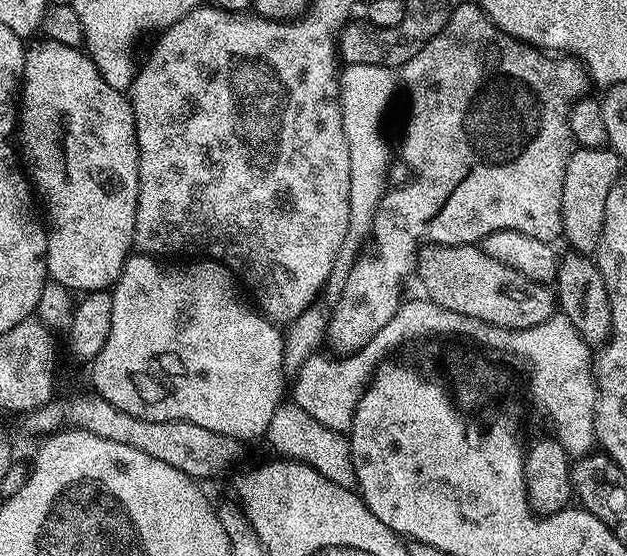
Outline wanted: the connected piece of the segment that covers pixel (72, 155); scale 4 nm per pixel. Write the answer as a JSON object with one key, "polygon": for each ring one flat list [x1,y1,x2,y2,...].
{"polygon":[[50,40,32,41,26,47,27,55,23,61,23,81,21,83,21,101,17,106,17,146,21,151,29,181,37,195,38,201,47,209,45,229,47,231,47,273,50,281,61,284,72,292,90,292,114,287,121,276,125,260,133,253,135,245,135,221,137,220,137,192,139,191,139,145,135,131,135,113,131,107,130,97,117,88,109,88,97,72,93,60,80,48,69,48]]}

